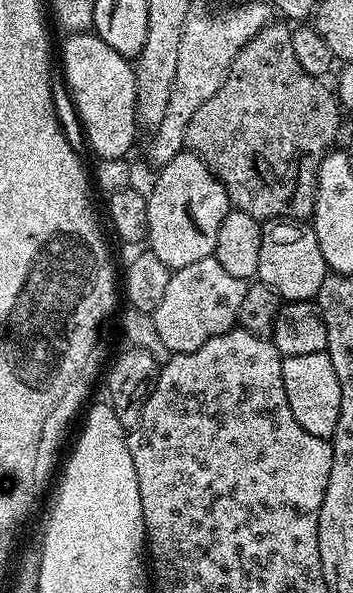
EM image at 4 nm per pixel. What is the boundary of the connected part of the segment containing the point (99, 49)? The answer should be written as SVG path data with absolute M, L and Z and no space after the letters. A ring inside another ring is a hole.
M73 32L68 37L61 50L61 62L65 65L65 82L77 105L85 138L98 159L125 158L139 131L133 62L119 56L119 52L95 32Z

